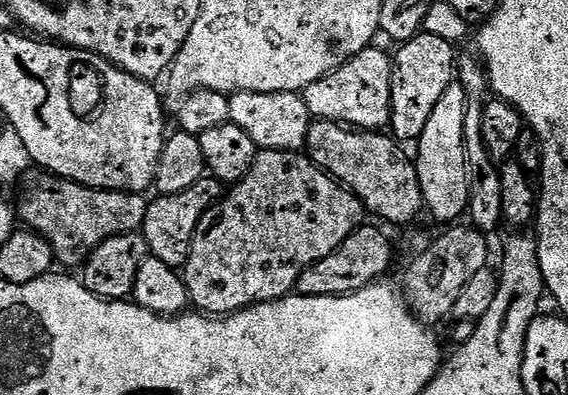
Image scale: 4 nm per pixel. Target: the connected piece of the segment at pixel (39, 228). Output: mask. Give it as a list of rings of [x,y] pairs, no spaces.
[[[43,169],[24,172],[18,186],[24,190],[20,207],[18,203],[19,222],[27,230],[47,237],[55,262],[64,267],[79,268],[102,241],[131,231],[139,232],[146,221],[149,200],[140,193],[98,191]]]

